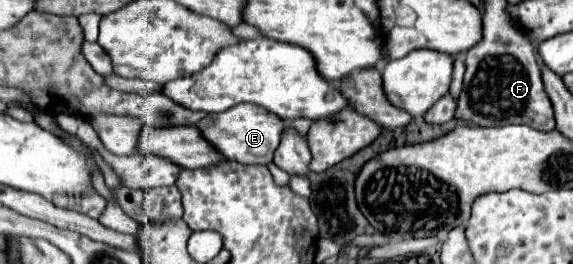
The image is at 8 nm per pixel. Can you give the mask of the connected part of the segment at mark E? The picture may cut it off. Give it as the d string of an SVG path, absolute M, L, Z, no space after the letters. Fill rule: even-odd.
M235 105L223 113L209 113L195 125L201 135L211 143L211 147L225 155L231 161L245 163L245 165L267 165L273 161L273 153L281 141L281 133L287 127L285 121L281 121L275 115L269 115L263 107L257 105Z

